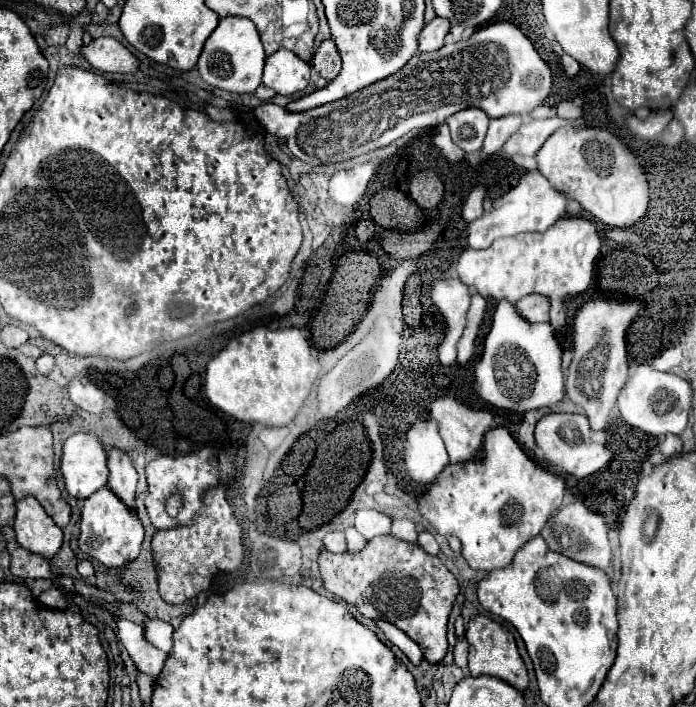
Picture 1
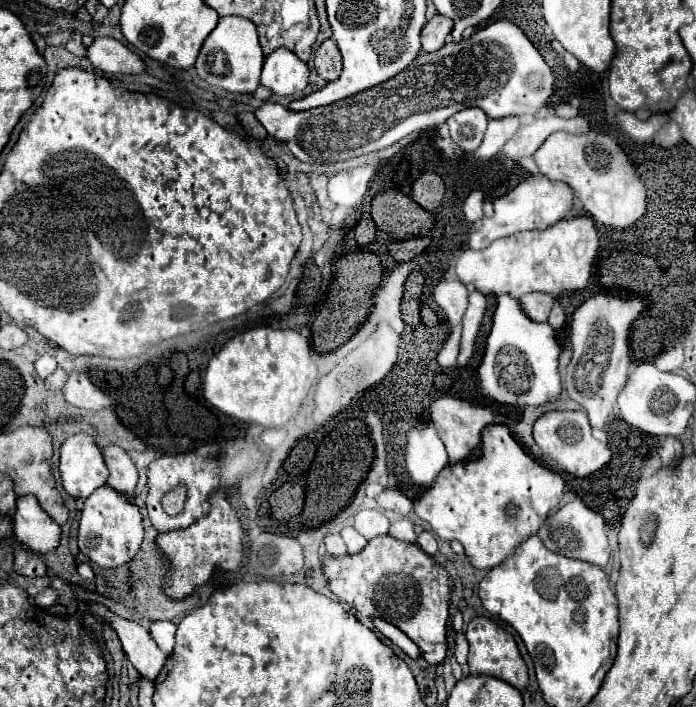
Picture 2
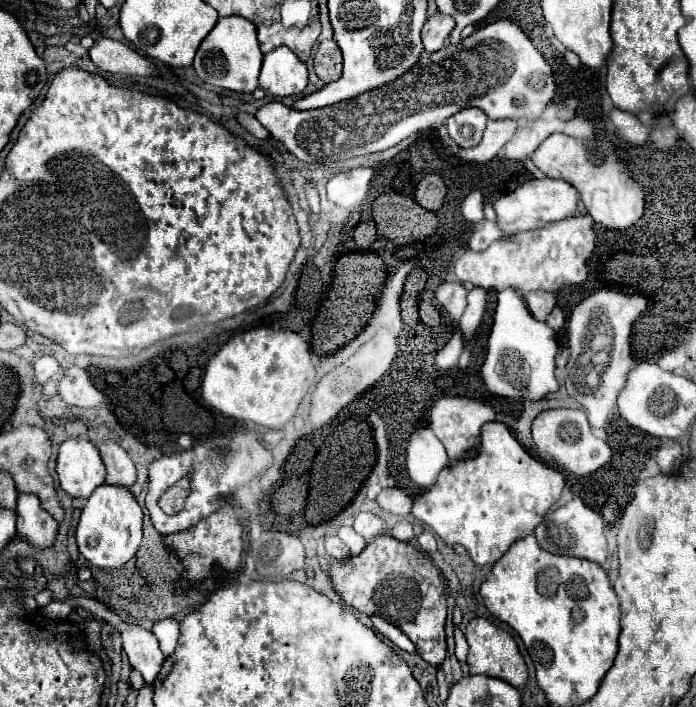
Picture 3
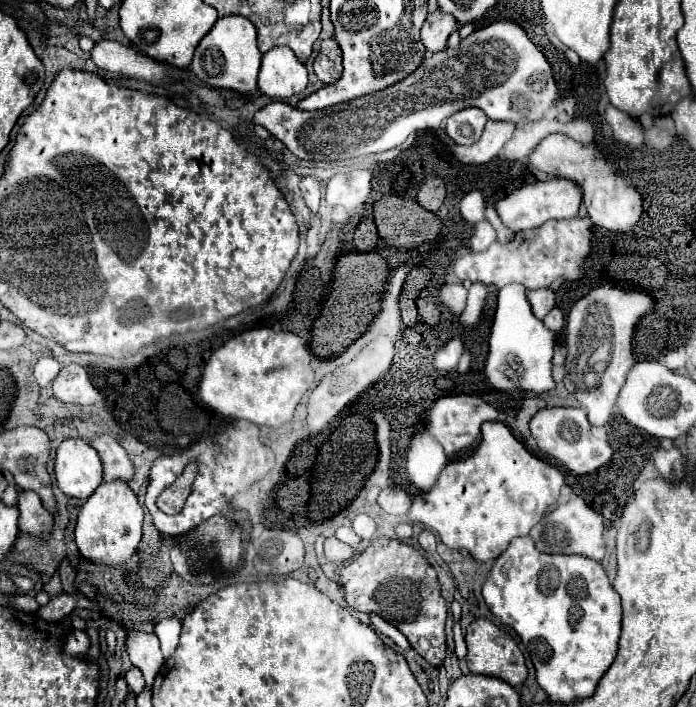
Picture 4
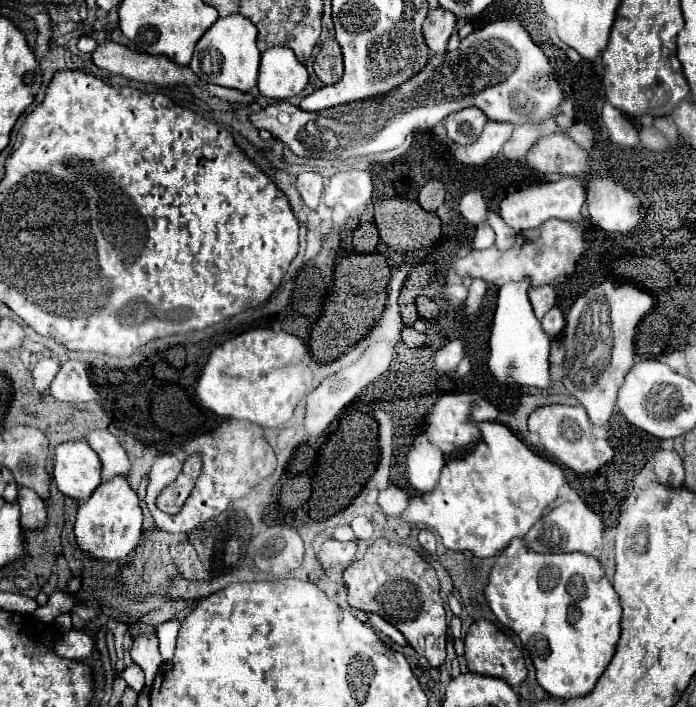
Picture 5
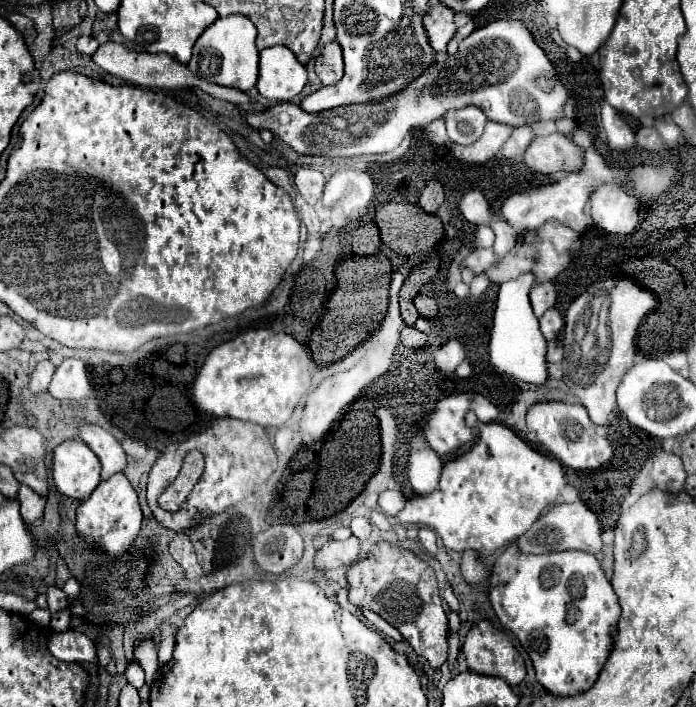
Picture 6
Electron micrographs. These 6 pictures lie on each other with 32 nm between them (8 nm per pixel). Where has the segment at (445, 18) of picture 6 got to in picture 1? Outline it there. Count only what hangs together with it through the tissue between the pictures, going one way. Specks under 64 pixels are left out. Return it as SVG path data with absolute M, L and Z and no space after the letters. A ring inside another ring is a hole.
M434 18L432 22L428 22L418 36L418 50L420 52L440 50L444 46L444 38L450 30L448 26L450 26L450 22L446 22L444 18Z

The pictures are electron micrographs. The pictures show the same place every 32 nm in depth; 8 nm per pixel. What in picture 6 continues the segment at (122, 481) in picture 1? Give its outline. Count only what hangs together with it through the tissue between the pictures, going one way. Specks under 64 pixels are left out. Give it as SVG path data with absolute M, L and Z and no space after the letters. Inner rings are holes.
M82 424L80 438L94 450L94 454L102 462L102 480L108 480L116 472L126 470L126 452L122 444L104 428Z

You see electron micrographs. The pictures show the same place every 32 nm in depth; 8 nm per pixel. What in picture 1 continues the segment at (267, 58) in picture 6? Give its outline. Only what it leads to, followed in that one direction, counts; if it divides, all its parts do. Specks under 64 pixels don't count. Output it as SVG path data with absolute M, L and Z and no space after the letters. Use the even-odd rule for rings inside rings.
M278 50L266 60L262 84L274 88L276 94L294 94L308 86L310 82L310 64L302 62L290 50Z

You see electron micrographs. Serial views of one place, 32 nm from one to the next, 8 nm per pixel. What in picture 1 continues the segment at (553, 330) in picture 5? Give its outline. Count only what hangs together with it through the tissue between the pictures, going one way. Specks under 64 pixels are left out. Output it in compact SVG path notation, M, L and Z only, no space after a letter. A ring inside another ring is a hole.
M562 218L556 224L552 224L542 234L518 234L514 238L498 238L490 248L486 250L474 250L466 248L458 258L458 274L460 280L466 286L474 286L480 296L494 298L494 300L508 300L514 302L518 296L526 294L542 294L550 300L550 324L555 330L566 326L566 300L570 296L582 294L592 284L594 276L594 260L600 254L600 238L592 222L582 218Z

